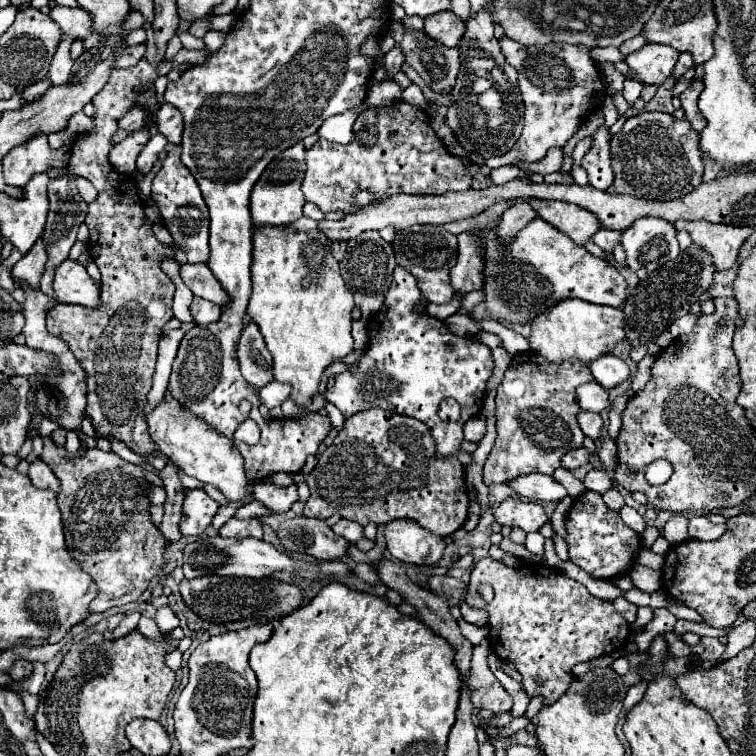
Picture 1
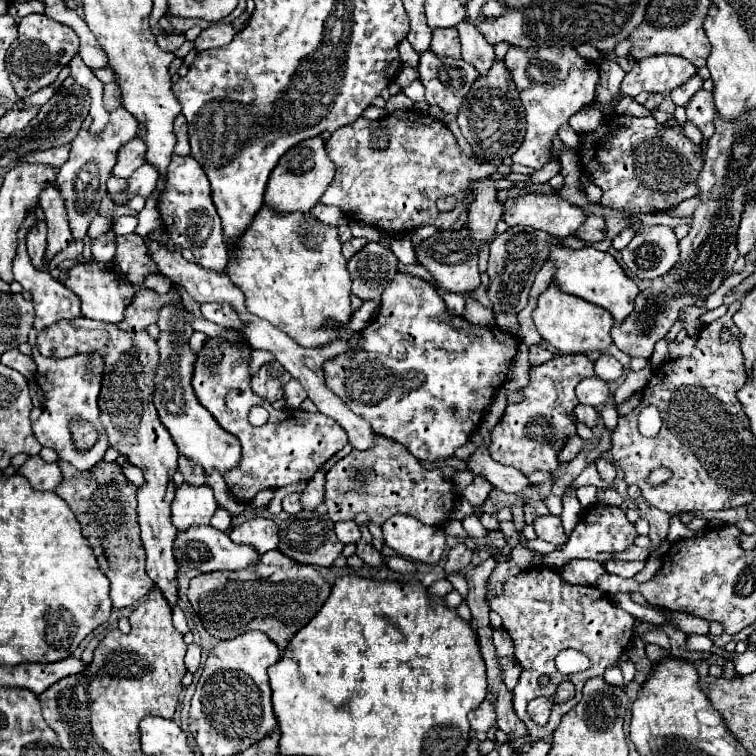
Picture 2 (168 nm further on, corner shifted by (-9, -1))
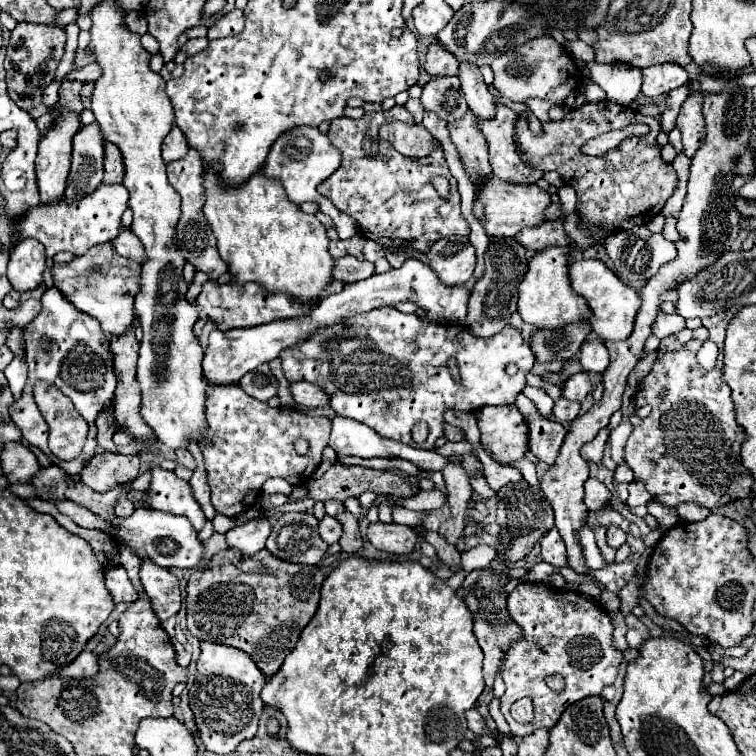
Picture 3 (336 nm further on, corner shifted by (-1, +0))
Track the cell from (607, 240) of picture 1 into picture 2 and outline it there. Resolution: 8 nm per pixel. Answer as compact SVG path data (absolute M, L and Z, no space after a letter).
M589 211L583 213L585 213L585 223L583 227L579 227L579 231L575 231L575 237L587 243L601 241L605 237L605 219L599 215L591 215Z

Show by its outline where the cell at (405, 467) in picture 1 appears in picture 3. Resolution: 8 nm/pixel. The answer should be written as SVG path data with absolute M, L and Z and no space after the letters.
M335 462L321 478L317 480L309 480L307 484L309 490L309 498L313 500L339 500L345 502L347 498L359 498L363 492L371 490L377 494L375 498L375 506L379 510L379 520L385 523L393 521L392 514L393 508L397 508L399 500L403 498L411 498L413 492L413 484L409 482L409 478L403 478L395 472L385 472L385 470L373 470L373 468L363 468L363 466L345 466L343 462Z

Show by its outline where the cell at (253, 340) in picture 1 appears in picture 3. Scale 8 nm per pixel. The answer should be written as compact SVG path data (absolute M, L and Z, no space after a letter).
M263 364L263 366L261 366L259 370L255 370L255 372L247 372L247 374L239 380L239 384L241 384L241 388L243 388L249 396L253 396L253 398L257 398L257 400L263 400L263 402L267 402L269 398L277 396L277 388L279 388L279 384L277 384L275 376L269 372L269 366L267 366L267 364Z

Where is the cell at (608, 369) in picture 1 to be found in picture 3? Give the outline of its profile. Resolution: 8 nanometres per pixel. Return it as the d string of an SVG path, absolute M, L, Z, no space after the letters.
M589 338L581 346L581 366L585 372L605 372L609 366L609 352L599 338Z

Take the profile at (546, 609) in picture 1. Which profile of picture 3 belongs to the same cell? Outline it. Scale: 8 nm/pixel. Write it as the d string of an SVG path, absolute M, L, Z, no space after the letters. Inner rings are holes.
M527 582L509 594L507 612L523 630L523 638L509 646L501 668L507 686L501 696L501 714L513 736L523 738L539 728L551 730L569 704L591 694L601 694L603 686L615 682L623 654L613 648L613 622L599 602L583 598L577 590L555 590L539 582ZM551 674L565 678L563 692L547 688L545 678ZM523 696L533 700L535 720L531 724L517 724L509 714L511 704Z

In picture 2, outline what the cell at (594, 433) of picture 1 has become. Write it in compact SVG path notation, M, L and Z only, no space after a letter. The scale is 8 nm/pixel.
M577 405L575 407L575 417L585 423L587 427L595 427L597 425L597 411L593 407L587 407L587 405Z

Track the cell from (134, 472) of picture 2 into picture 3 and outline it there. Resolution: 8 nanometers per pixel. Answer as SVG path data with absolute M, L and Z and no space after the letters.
M103 452L91 458L91 462L81 472L81 482L97 492L105 492L111 486L135 480L139 474L139 456L123 456L113 452Z

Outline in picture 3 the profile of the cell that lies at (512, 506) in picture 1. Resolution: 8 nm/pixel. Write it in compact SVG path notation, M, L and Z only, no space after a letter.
M553 528L541 538L541 556L545 562L553 564L555 568L565 566L567 554L565 554L565 544L563 538L559 538L559 532Z

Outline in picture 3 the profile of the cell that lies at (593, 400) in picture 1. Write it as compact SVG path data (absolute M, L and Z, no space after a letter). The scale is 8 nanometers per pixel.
M577 372L577 374L569 376L569 380L563 384L563 396L567 400L581 402L591 390L593 390L593 386L591 386L587 372Z

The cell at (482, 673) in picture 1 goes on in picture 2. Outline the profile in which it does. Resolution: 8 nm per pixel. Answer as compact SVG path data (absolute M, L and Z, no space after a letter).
M483 701L479 709L469 713L469 721L471 721L473 731L481 731L481 733L485 733L495 723L495 719L497 719L495 707L489 701Z

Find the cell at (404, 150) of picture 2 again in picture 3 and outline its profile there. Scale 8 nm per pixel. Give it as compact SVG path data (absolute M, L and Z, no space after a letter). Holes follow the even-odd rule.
M393 106L391 110L367 112L361 120L337 118L329 126L329 140L341 152L343 160L337 172L333 172L325 182L317 186L317 192L329 198L337 210L355 218L359 232L379 242L385 248L399 248L403 242L413 242L419 252L427 252L429 246L445 236L467 236L469 224L461 218L461 202L457 192L457 180L451 176L441 142L435 140L435 146L425 158L409 158L397 152L395 148L379 138L379 126L401 120L405 124L415 124L413 116L403 106ZM443 176L451 184L449 202L439 198L431 178Z

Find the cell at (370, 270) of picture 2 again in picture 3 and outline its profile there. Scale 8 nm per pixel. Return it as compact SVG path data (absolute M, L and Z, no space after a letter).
M343 256L335 262L335 278L343 284L365 280L375 272L375 266L367 260L359 260L355 256Z

